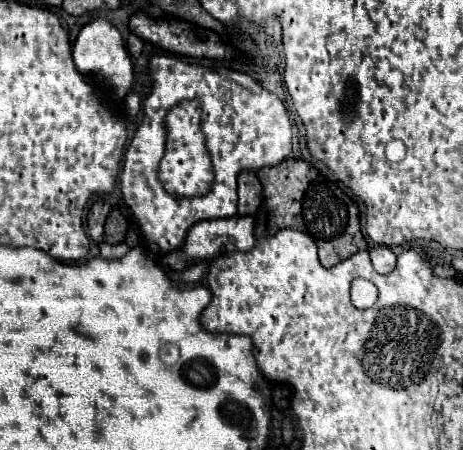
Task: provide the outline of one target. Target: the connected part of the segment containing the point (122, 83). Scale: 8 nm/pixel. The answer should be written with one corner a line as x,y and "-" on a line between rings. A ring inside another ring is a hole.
106,19
90,21
78,35
72,49
74,65
84,75
94,75
104,87
108,87
116,97
124,97
132,85
132,61
124,49
124,39
120,31

